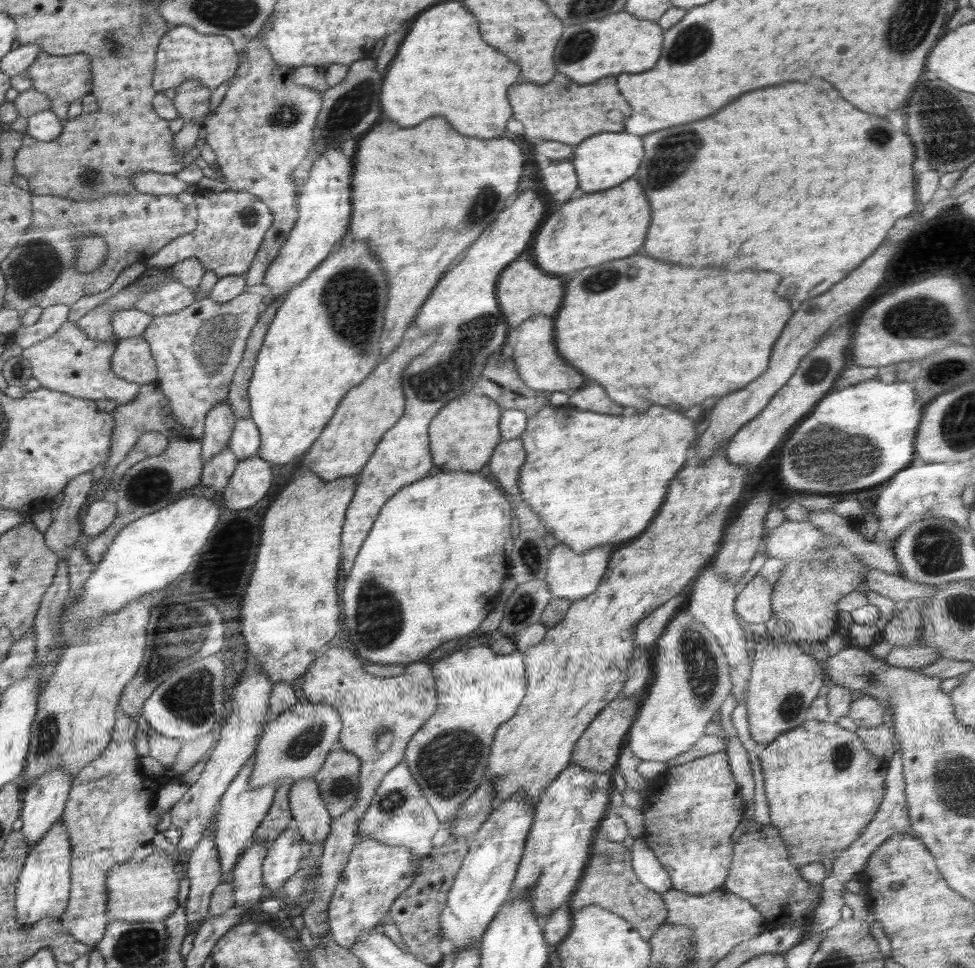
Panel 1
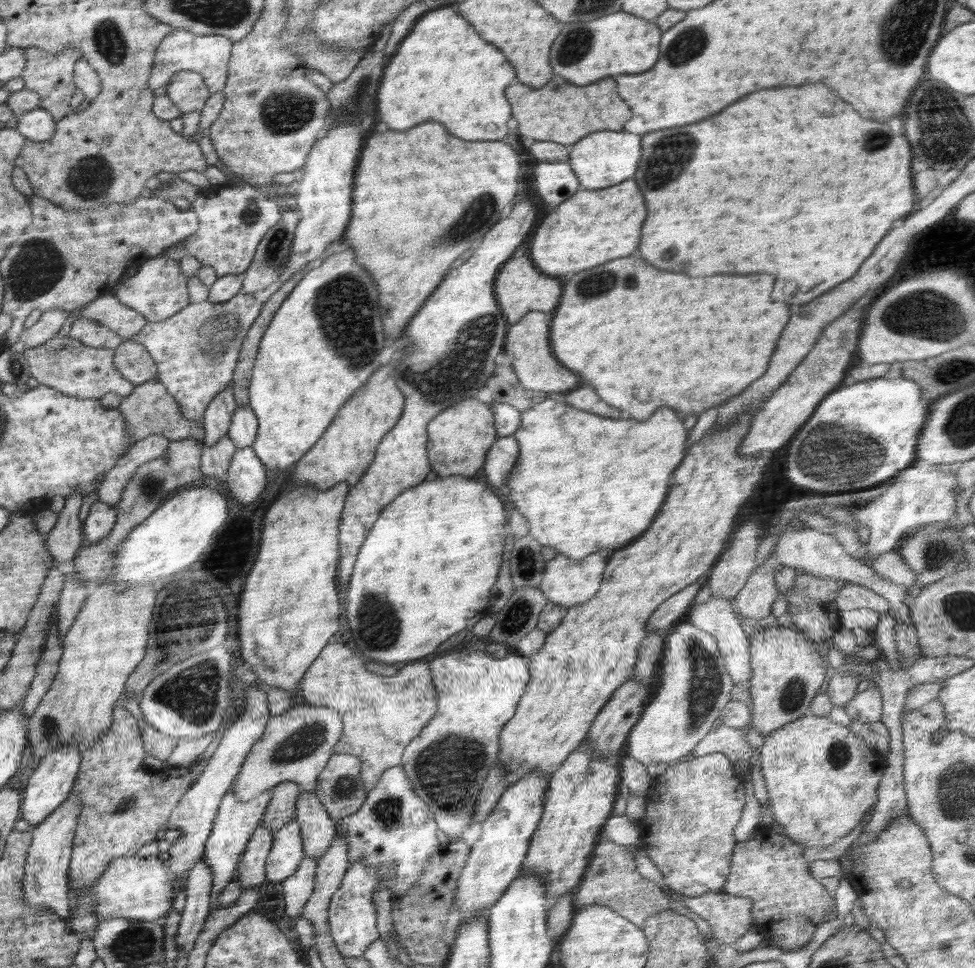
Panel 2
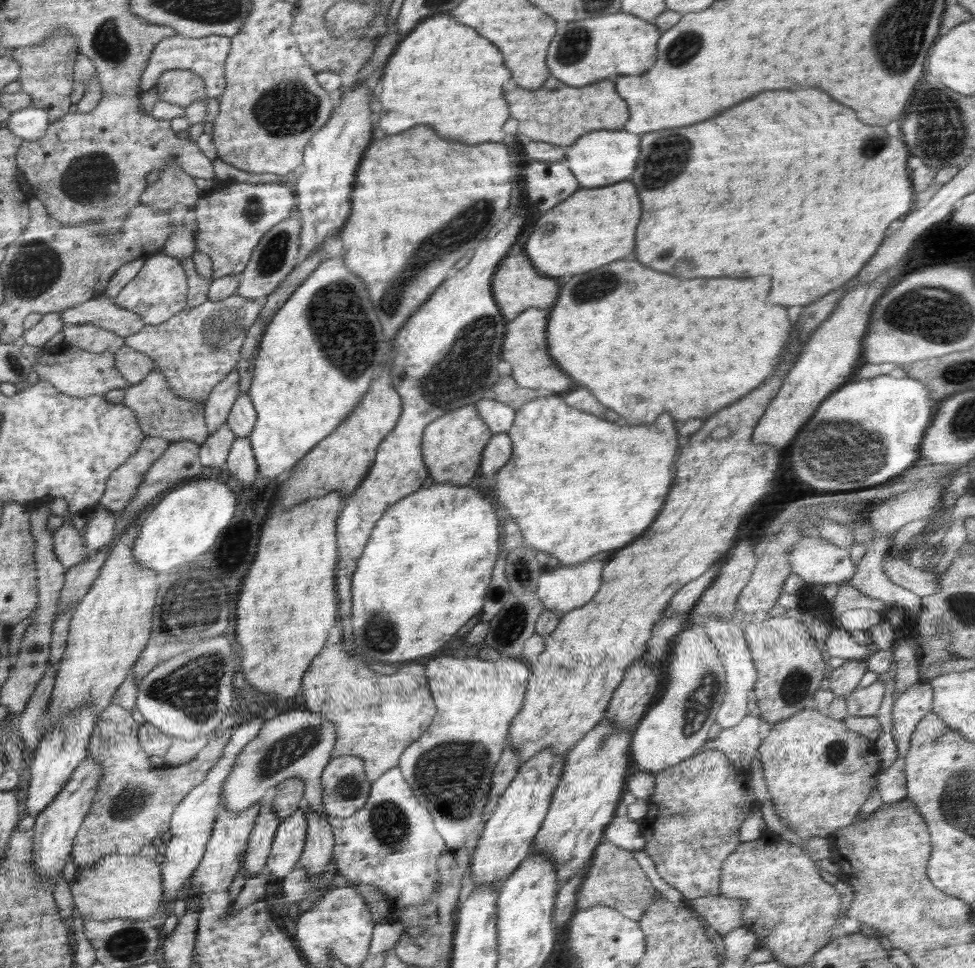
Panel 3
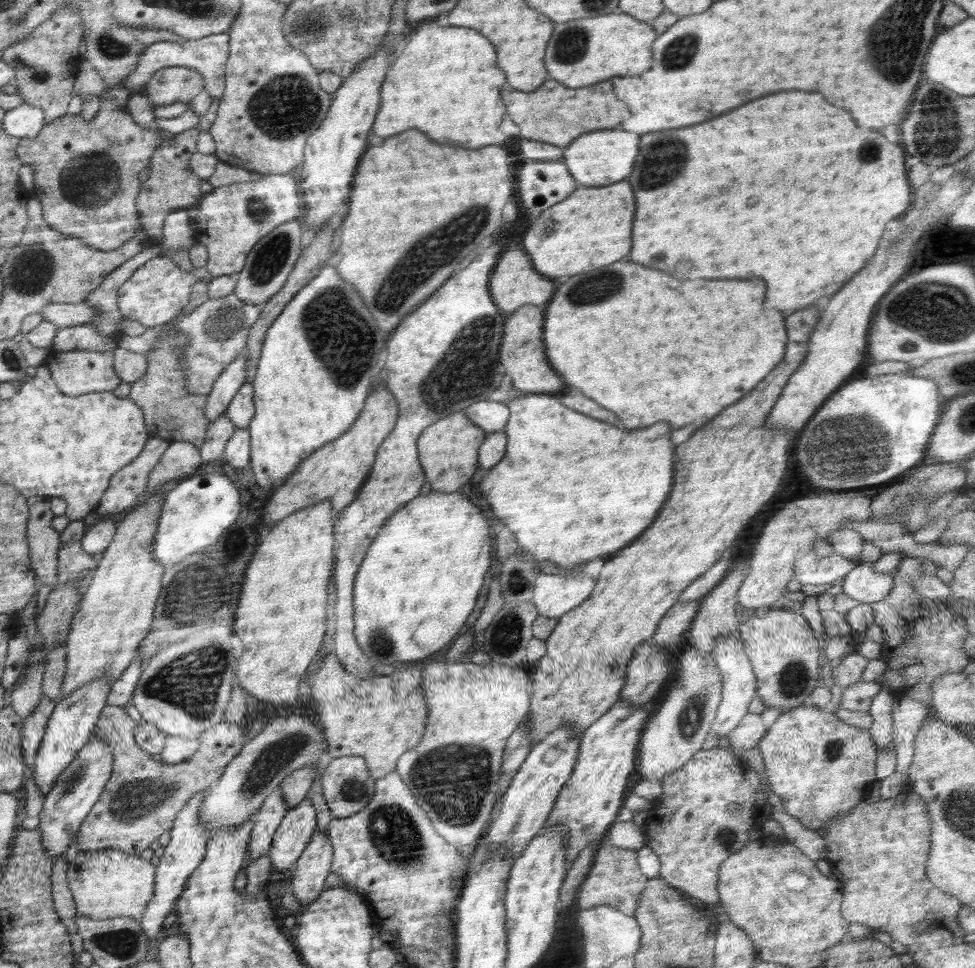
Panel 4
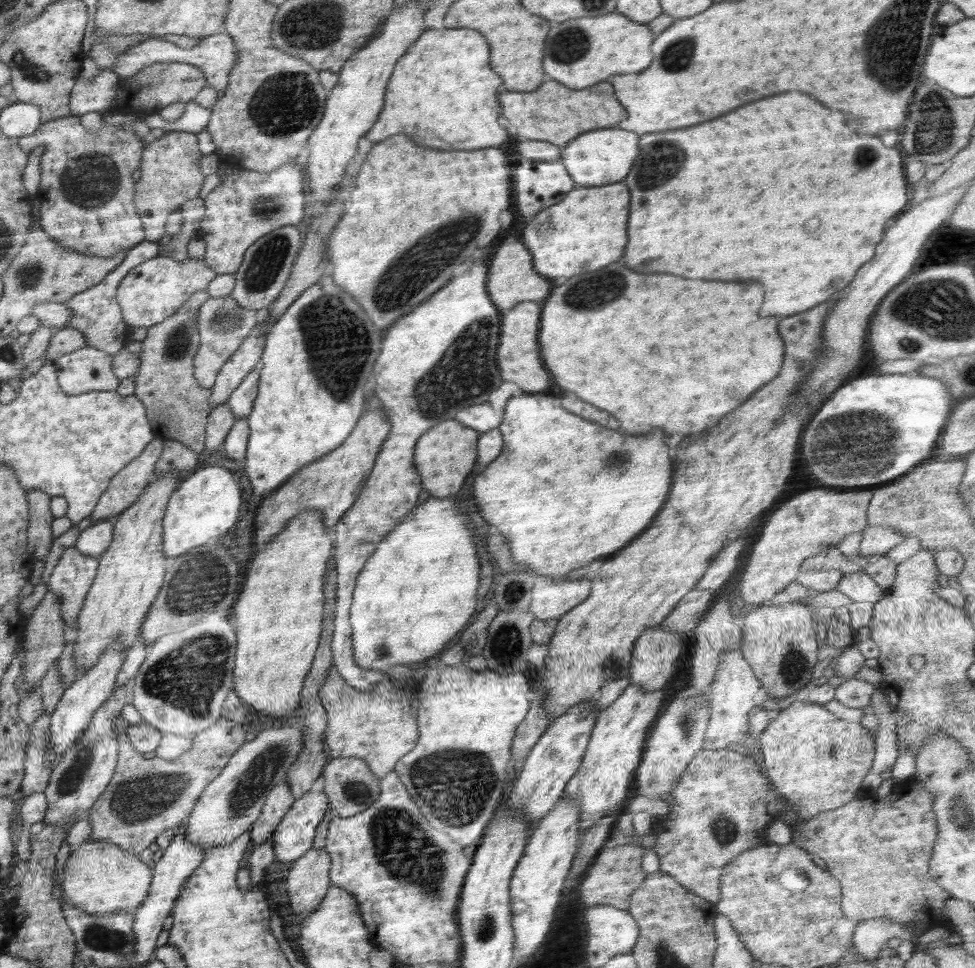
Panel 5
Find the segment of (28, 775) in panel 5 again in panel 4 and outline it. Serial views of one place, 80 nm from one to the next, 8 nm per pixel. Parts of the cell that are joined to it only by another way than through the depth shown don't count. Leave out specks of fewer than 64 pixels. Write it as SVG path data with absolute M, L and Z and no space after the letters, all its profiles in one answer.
M41 693L41 701L35 712L23 719L22 742L23 760L27 775L32 776L35 768L35 756L40 748L48 719L51 717L56 701Z

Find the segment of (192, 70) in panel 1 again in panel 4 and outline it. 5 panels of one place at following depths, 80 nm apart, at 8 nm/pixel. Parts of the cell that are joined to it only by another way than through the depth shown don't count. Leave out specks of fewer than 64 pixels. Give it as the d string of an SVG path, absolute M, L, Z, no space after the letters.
M228 33L210 35L198 40L187 39L182 44L168 41L155 42L154 45L147 46L139 54L139 61L136 63L135 69L125 78L123 84L131 93L138 92L138 90L142 90L146 86L150 78L160 69L171 66L185 66L197 70L203 76L206 82L206 91L213 98L222 97L227 84L226 68L229 55Z

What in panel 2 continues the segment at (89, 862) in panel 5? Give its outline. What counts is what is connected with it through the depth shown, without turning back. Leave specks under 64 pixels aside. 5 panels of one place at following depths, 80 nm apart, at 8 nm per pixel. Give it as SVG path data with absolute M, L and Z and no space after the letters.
M116 858L108 870L104 870L104 876L100 876L100 882L96 882L91 888L91 896L96 901L96 917L100 921L114 918L126 918L130 920L158 920L160 916L166 916L172 908L172 888L174 874L170 876L168 866L157 858Z

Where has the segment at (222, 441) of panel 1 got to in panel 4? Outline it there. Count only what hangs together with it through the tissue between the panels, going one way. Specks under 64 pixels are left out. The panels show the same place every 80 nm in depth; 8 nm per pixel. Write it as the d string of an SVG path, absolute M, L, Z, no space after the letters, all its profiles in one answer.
M248 351L240 354L236 362L232 362L230 370L224 370L224 378L216 382L216 390L207 395L206 414L209 422L216 420L218 416L226 414L228 406L235 400L236 394L243 388L246 379L246 359Z

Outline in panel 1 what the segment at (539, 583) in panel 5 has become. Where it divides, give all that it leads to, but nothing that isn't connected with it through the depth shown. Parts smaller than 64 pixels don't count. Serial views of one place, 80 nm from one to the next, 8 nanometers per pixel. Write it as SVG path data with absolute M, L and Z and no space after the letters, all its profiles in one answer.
M608 543L592 550L586 550L584 554L578 554L565 544L557 544L549 551L547 573L545 574L545 581L551 592L551 598L567 598L573 602L592 594L600 581L603 580L609 558L616 548L614 544Z

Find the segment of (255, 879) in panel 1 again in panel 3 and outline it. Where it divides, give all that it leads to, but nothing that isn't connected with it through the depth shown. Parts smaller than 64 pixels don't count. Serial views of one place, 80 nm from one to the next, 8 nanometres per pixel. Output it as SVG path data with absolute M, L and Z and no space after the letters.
M266 800L255 822L251 841L248 842L247 857L244 858L246 877L267 873L265 870L266 862L280 823L281 820L277 819L271 802Z

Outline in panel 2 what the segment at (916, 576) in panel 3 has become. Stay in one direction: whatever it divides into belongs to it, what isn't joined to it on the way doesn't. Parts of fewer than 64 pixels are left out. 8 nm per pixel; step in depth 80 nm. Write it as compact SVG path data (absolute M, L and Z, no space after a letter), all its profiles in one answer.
M896 549L873 558L867 564L870 568L873 568L876 574L881 574L890 582L901 584L904 588L909 588L910 592L913 593L915 582L917 582L915 579L917 574L911 571L911 568L903 561L903 558Z

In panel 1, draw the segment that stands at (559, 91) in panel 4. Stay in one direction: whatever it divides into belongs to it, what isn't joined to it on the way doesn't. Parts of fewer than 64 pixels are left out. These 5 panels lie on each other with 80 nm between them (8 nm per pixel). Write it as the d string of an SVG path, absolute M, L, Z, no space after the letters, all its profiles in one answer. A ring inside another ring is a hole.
M556 74L552 78L552 82L548 82L544 86L536 86L534 82L530 81L514 84L508 90L508 100L512 104L514 118L522 123L526 136L530 136L532 142L558 140L564 144L580 144L584 138L598 134L598 132L622 132L624 120L630 118L630 114L632 114L632 108L618 92L616 78L602 78L588 86L576 86L564 74ZM614 110L624 116L620 122L612 122L610 118L606 118L606 114L610 114Z

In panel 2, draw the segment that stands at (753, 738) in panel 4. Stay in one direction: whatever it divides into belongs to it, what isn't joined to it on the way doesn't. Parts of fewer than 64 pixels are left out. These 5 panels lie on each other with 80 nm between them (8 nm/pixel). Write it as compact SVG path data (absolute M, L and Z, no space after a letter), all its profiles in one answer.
M750 720L750 726L747 729L739 729L734 727L729 727L722 725L715 731L710 731L697 745L696 748L688 754L687 758L701 757L713 752L724 753L730 762L737 762L741 764L743 768L750 768L749 759L751 758L751 752L753 750L753 745L748 742L748 738L753 733L753 726Z

